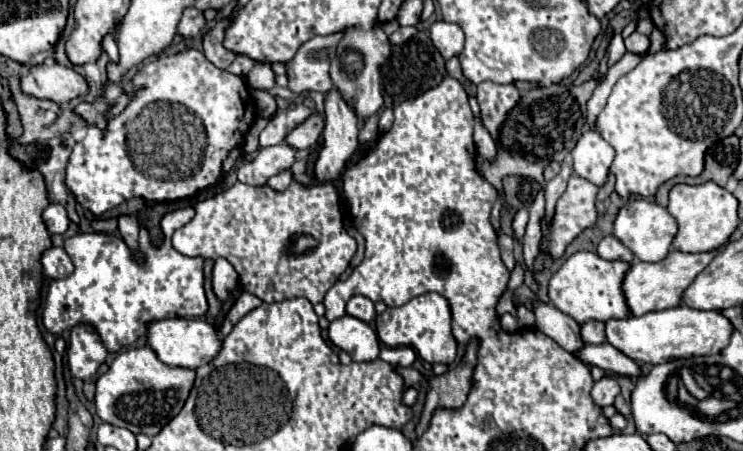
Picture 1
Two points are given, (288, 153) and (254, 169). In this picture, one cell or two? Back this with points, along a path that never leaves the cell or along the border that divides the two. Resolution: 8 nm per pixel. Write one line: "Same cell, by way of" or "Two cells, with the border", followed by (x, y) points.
Same cell, by way of (267, 155)

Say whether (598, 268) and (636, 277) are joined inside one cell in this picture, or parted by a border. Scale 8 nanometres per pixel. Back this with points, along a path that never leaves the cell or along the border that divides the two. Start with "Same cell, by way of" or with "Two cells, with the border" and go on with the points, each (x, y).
Two cells, with the border (630, 265), (628, 272), (625, 272), (625, 277), (623, 283), (621, 284), (621, 290), (624, 292), (625, 302), (628, 304), (630, 315)

